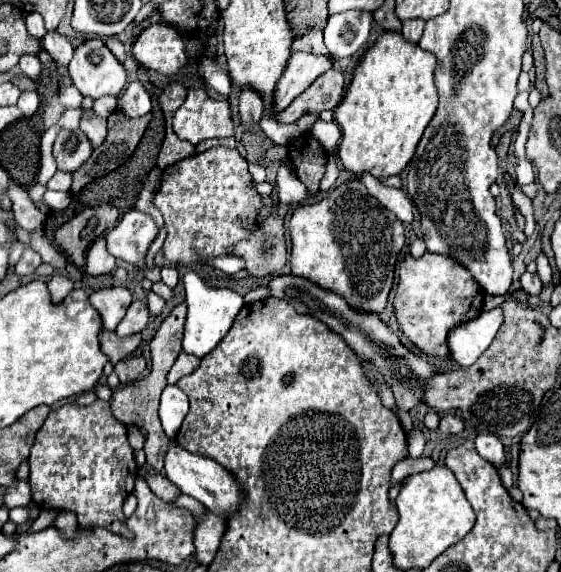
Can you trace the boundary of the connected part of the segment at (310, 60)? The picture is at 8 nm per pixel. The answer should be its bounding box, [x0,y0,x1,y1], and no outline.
[274,52,332,110]

